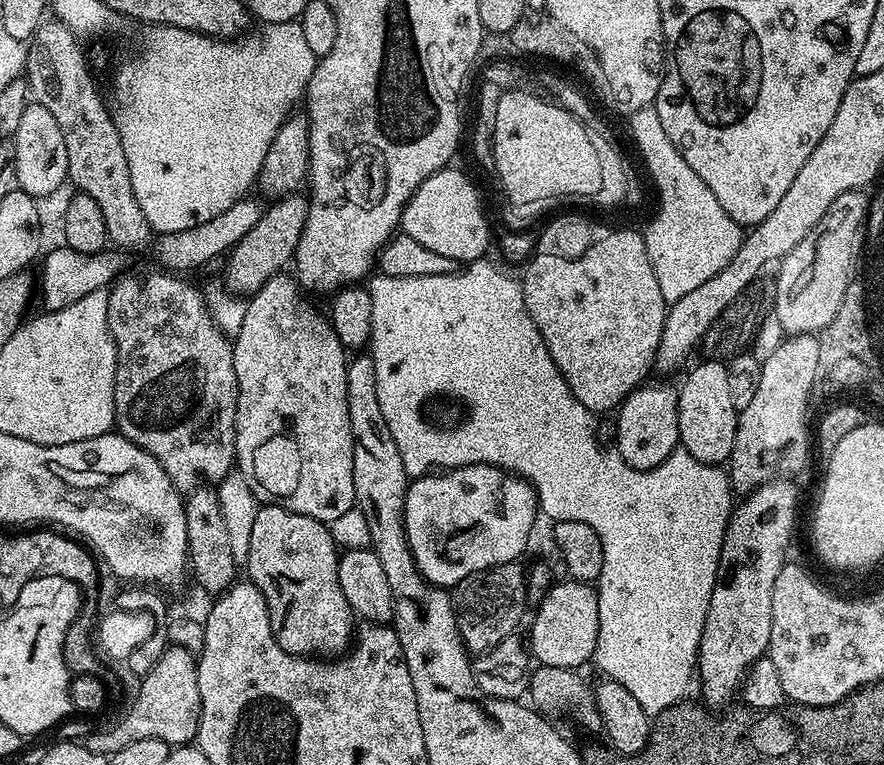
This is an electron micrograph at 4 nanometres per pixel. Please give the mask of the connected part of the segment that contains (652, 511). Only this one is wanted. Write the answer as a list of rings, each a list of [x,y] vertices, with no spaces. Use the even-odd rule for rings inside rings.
[[[488,258],[471,261],[468,268],[457,271],[450,276],[423,276],[422,278],[394,278],[383,274],[371,277],[370,291],[372,293],[372,339],[370,341],[370,355],[374,362],[374,378],[378,386],[378,406],[382,406],[382,415],[386,418],[386,426],[390,426],[390,434],[394,434],[394,442],[398,446],[398,454],[402,454],[402,466],[408,471],[409,477],[415,478],[431,473],[433,470],[447,470],[461,468],[471,464],[493,464],[496,468],[503,468],[505,472],[520,476],[531,484],[536,492],[536,503],[539,511],[549,516],[549,521],[569,520],[570,522],[586,522],[594,534],[598,534],[598,542],[602,542],[602,570],[600,579],[595,585],[598,598],[598,626],[596,627],[596,655],[597,664],[605,673],[607,679],[618,682],[634,694],[638,706],[650,718],[655,718],[667,708],[672,708],[685,699],[684,691],[688,683],[693,683],[694,673],[698,668],[700,654],[700,639],[704,637],[704,623],[710,606],[710,594],[714,590],[714,582],[720,565],[722,542],[728,529],[728,519],[732,516],[734,507],[734,489],[730,483],[730,476],[723,467],[706,462],[698,462],[694,454],[686,449],[677,447],[658,466],[653,468],[635,468],[625,462],[620,453],[615,450],[600,448],[596,441],[597,417],[570,390],[566,378],[554,366],[554,358],[544,345],[542,334],[538,326],[534,326],[534,318],[526,310],[524,290],[519,279],[507,276],[505,269],[499,263],[491,264]],[[452,396],[466,406],[468,416],[462,421],[462,426],[445,427],[441,430],[433,426],[426,419],[430,406]]]

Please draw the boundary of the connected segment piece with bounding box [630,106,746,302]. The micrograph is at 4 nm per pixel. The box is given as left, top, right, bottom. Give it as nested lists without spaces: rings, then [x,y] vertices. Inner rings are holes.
[[[649,106],[637,111],[630,119],[632,140],[636,143],[638,156],[647,156],[652,171],[648,174],[651,182],[656,183],[658,198],[664,201],[664,211],[656,224],[650,224],[650,230],[643,230],[644,245],[650,258],[650,266],[654,270],[654,278],[658,278],[658,290],[662,290],[665,302],[682,298],[682,294],[690,294],[706,278],[714,278],[722,266],[726,266],[738,254],[738,246],[744,241],[745,229],[734,223],[730,214],[718,206],[718,198],[694,170],[690,170],[686,158],[670,142],[666,129],[662,126],[662,118],[658,118],[655,107]]]

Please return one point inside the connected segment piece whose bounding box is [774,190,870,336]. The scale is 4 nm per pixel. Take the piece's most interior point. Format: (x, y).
(813, 278)

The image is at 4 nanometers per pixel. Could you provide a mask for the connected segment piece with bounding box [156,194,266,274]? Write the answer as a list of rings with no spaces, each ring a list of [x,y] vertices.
[[[249,194],[244,199],[234,202],[222,214],[210,218],[206,222],[196,225],[194,228],[187,228],[181,232],[166,232],[159,237],[156,244],[156,260],[161,269],[172,274],[188,274],[195,268],[200,268],[203,264],[208,264],[211,260],[216,260],[225,255],[239,240],[246,238],[250,234],[250,229],[258,223],[258,218],[262,218],[266,207],[263,199]]]

